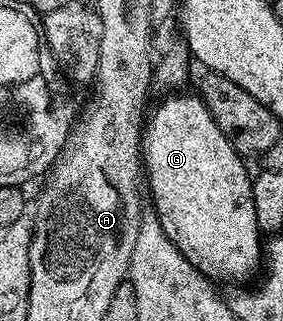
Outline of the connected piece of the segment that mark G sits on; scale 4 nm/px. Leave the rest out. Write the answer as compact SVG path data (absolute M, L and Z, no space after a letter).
M173 93L170 99L165 99L153 112L148 112L147 122L144 124L141 132L141 144L139 146L139 155L143 160L143 175L149 178L149 191L153 194L153 203L157 206L155 218L161 222L163 233L167 233L169 240L177 246L183 253L183 257L187 257L187 261L191 261L191 265L196 267L202 275L210 280L217 281L221 279L245 279L253 270L260 268L263 263L263 232L257 226L257 218L255 217L255 209L253 208L253 198L251 197L251 175L245 172L246 160L237 154L236 149L229 144L229 138L219 129L219 125L215 125L215 121L211 117L211 113L207 109L207 105L201 100L200 94L181 95L185 93Z

